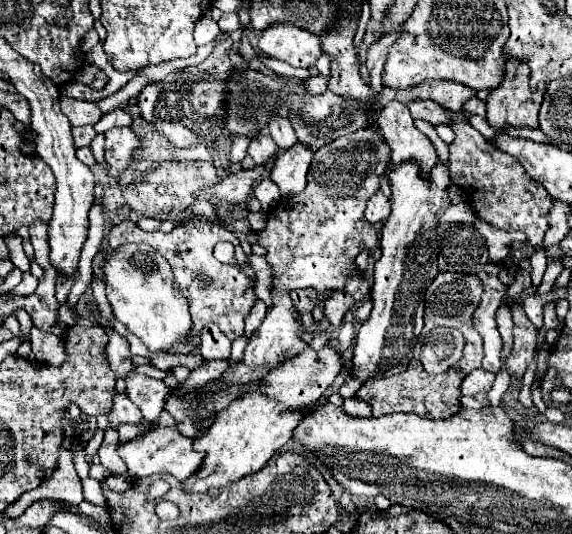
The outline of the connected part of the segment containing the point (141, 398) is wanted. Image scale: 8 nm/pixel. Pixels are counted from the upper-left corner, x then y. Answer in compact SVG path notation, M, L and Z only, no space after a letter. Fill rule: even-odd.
M131 373L125 381L127 381L127 395L141 409L143 417L147 421L159 419L165 407L165 399L169 397L169 387L165 387L163 381L139 373Z

